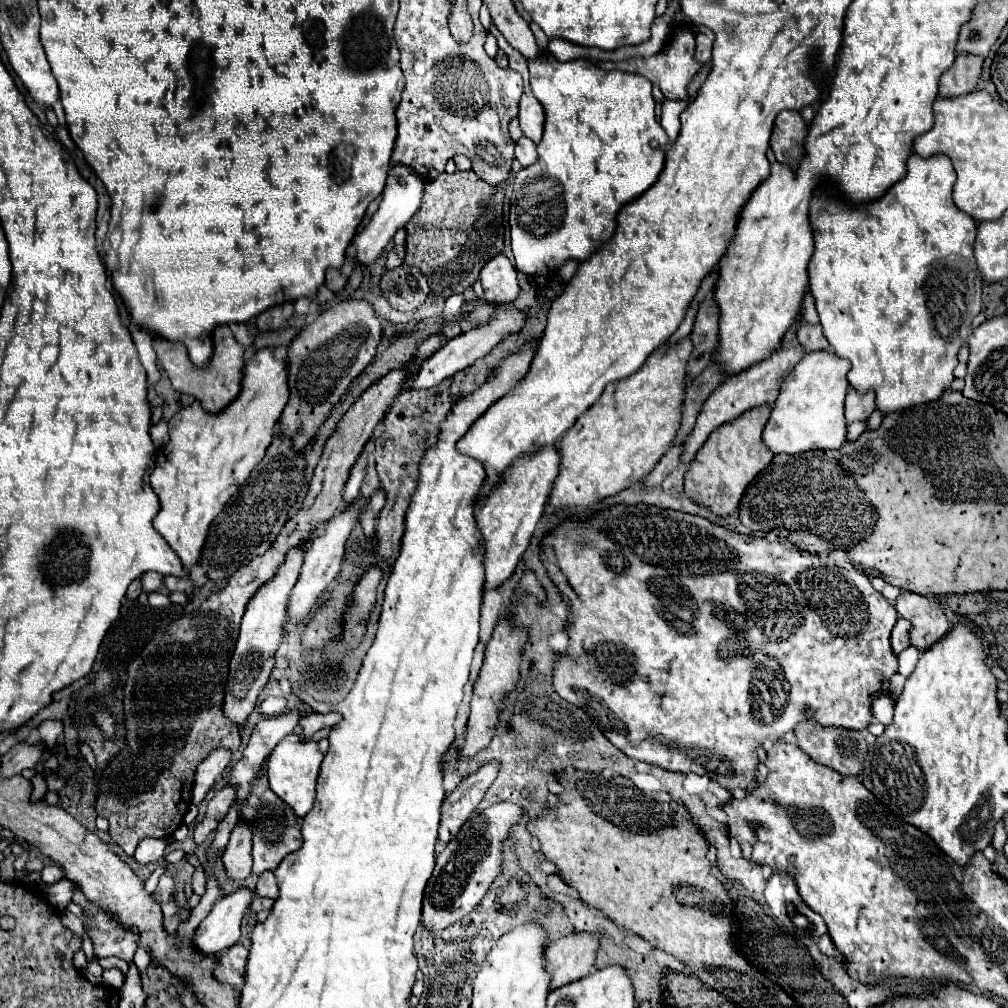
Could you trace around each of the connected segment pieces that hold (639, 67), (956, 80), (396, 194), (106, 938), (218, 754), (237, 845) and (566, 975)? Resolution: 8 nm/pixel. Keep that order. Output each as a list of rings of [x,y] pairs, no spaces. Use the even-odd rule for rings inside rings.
[[[675,26],[675,34],[673,34],[673,40],[655,56],[651,58],[631,58],[631,60],[625,60],[625,62],[619,62],[619,64],[609,64],[609,70],[617,68],[617,70],[625,70],[625,72],[633,72],[633,74],[641,74],[645,76],[647,80],[651,80],[653,84],[659,84],[661,86],[661,92],[665,98],[669,100],[677,100],[677,102],[687,102],[689,100],[689,94],[687,94],[687,86],[691,82],[691,78],[699,72],[701,64],[693,60],[693,52],[695,52],[695,36],[693,36],[693,30],[691,26]]]
[[[957,56],[955,64],[939,80],[939,98],[955,98],[975,90],[981,74],[981,56]]]
[[[397,162],[397,164],[391,166],[377,212],[373,214],[367,228],[353,238],[353,244],[357,248],[359,264],[363,264],[363,266],[371,264],[383,252],[383,248],[393,240],[395,232],[399,228],[407,226],[407,222],[417,214],[417,208],[421,208],[421,200],[423,200],[423,186],[425,184],[423,184],[421,176],[417,176],[417,172],[413,172],[413,168],[409,168],[409,164]]]
[[[75,890],[73,902],[81,904],[85,908],[85,914],[89,916],[87,922],[87,934],[93,940],[95,956],[119,956],[125,962],[133,960],[133,954],[137,950],[137,930],[125,930],[117,918],[105,914],[103,910],[95,908],[81,890]],[[93,922],[93,924],[91,924]]]
[[[215,748],[199,766],[195,772],[195,782],[193,782],[193,790],[191,790],[191,798],[195,804],[199,804],[205,796],[205,792],[211,788],[211,784],[215,782],[215,778],[223,772],[223,768],[231,762],[233,752],[227,748]]]
[[[239,820],[229,836],[229,844],[223,854],[223,862],[231,878],[241,880],[251,874],[251,864],[253,864],[251,846],[253,846],[251,824],[247,820]]]
[[[571,932],[557,942],[547,944],[545,958],[551,974],[551,988],[579,980],[595,970],[595,954],[599,950],[597,932]]]

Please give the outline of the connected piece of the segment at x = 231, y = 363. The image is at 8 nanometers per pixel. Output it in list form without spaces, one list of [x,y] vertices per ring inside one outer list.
[[[219,326],[217,332],[213,332],[213,360],[209,362],[207,368],[197,368],[195,364],[191,364],[189,356],[187,356],[187,348],[183,344],[173,344],[173,342],[165,342],[165,340],[155,340],[153,348],[157,352],[157,358],[163,366],[163,370],[167,372],[173,388],[179,394],[191,394],[195,400],[201,402],[201,406],[205,408],[205,412],[209,414],[217,414],[223,408],[227,408],[229,402],[233,402],[239,392],[241,392],[241,382],[243,382],[243,346],[233,338],[229,326]]]

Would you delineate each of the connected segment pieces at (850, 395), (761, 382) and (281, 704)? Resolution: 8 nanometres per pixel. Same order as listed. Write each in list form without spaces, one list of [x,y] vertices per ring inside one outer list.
[[[849,386],[847,390],[847,400],[845,400],[845,420],[847,424],[853,422],[865,422],[871,412],[875,410],[875,394],[867,392],[867,394],[859,394],[857,390],[853,390]]]
[[[801,346],[797,348],[781,348],[779,352],[775,352],[773,356],[769,356],[767,360],[763,360],[761,364],[755,364],[753,368],[747,368],[743,370],[741,374],[735,374],[735,376],[729,376],[725,380],[725,384],[721,384],[721,388],[717,388],[717,392],[713,392],[713,396],[709,396],[709,400],[705,400],[705,408],[701,408],[699,416],[697,416],[697,422],[691,430],[691,434],[687,436],[685,444],[683,444],[683,452],[681,452],[681,464],[689,466],[691,460],[695,458],[697,450],[703,446],[703,442],[709,438],[711,430],[719,428],[721,424],[727,424],[731,422],[733,418],[745,414],[749,408],[755,408],[755,406],[761,406],[761,404],[773,404],[777,394],[779,394],[779,388],[781,388],[781,382],[783,378],[793,370],[793,366],[805,356],[805,352],[801,350]]]
[[[270,695],[262,701],[260,708],[263,714],[276,715],[285,710],[286,704],[285,698]]]

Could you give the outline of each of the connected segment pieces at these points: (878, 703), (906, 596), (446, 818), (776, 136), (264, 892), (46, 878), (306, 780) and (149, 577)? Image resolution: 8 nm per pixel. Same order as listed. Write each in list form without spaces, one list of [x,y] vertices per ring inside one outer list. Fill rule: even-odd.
[[[879,696],[879,698],[875,698],[873,700],[873,704],[871,704],[871,708],[873,708],[873,718],[877,720],[877,722],[881,722],[881,724],[889,724],[891,722],[891,718],[893,718],[893,706],[895,706],[895,702],[893,702],[893,698],[889,698],[889,696]]]
[[[901,592],[895,608],[899,616],[911,620],[911,644],[921,650],[937,642],[949,630],[949,622],[943,614],[939,598],[931,600],[919,594]]]
[[[491,760],[471,776],[461,780],[461,784],[451,794],[447,794],[441,806],[441,826],[439,826],[439,838],[443,842],[449,842],[453,840],[453,836],[457,836],[463,822],[471,816],[473,808],[481,802],[487,788],[497,778],[499,768],[501,764],[497,760]]]
[[[783,110],[775,118],[771,134],[771,150],[779,162],[797,164],[803,154],[803,140],[807,136],[807,124],[795,110]]]
[[[263,872],[259,876],[259,882],[257,882],[257,894],[259,896],[267,896],[267,898],[277,898],[279,894],[279,888],[277,888],[277,878],[273,872]]]
[[[47,865],[45,866],[41,872],[41,879],[46,885],[53,884],[59,880],[61,880],[63,877],[65,877],[65,873],[61,867],[58,867],[56,865]]]
[[[295,734],[283,738],[269,756],[269,786],[281,800],[285,800],[285,804],[293,808],[297,818],[303,818],[313,808],[315,784],[317,784],[321,760],[323,760],[323,754],[319,752],[317,742],[313,740],[301,742],[299,736]]]
[[[145,572],[141,576],[141,582],[143,582],[143,590],[149,594],[149,592],[159,592],[163,588],[163,574],[159,572]]]

